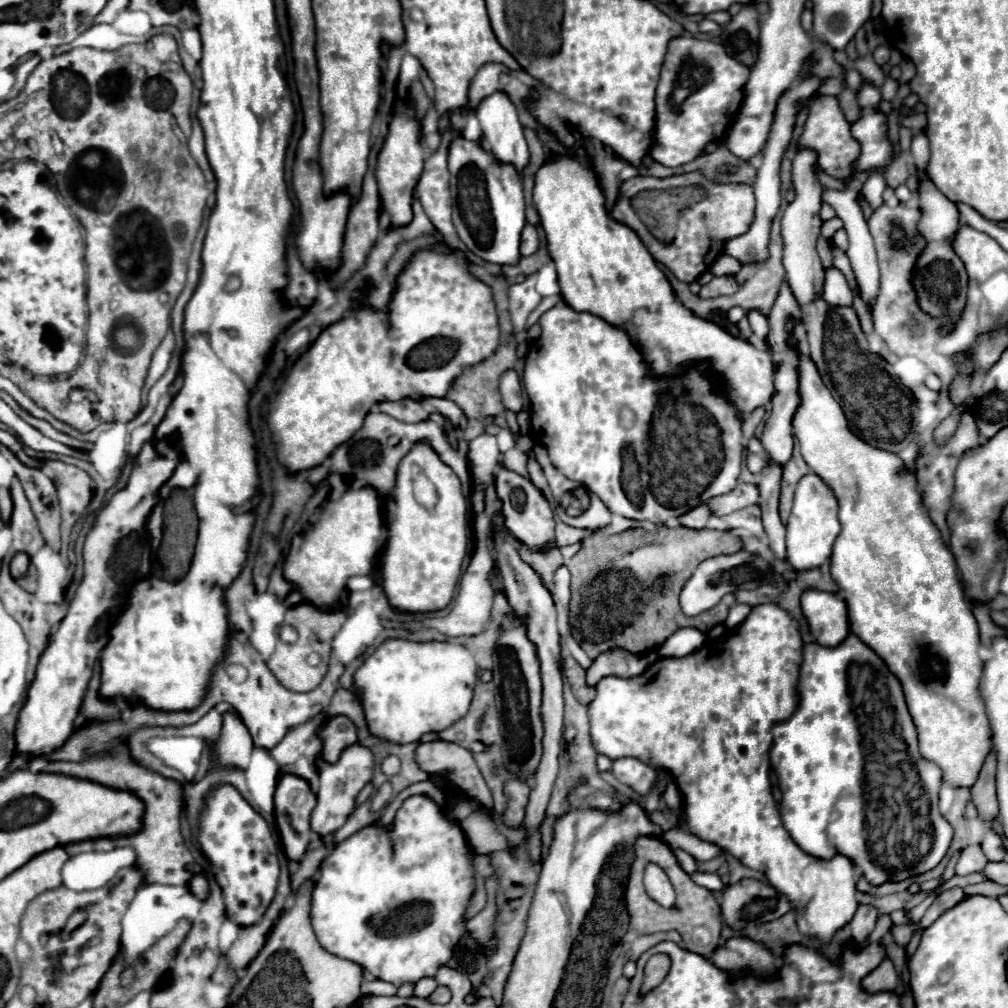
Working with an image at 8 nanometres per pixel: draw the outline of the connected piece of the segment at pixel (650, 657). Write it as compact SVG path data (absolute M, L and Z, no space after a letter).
M621 648L607 650L597 660L593 660L591 668L587 670L587 684L595 686L605 676L617 676L617 678L639 676L657 660L659 660L659 654L655 650L645 654L631 654Z

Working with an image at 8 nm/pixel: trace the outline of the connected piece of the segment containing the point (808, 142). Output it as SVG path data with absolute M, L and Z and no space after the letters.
M819 96L819 98L809 98L803 102L803 106L809 106L809 118L805 122L803 134L799 138L799 148L813 148L819 152L819 160L817 166L819 170L835 176L835 178L845 178L849 180L849 190L859 192L865 184L865 180L869 178L869 172L855 172L851 170L851 164L859 158L859 142L851 136L849 132L849 122L845 120L837 98L835 96Z

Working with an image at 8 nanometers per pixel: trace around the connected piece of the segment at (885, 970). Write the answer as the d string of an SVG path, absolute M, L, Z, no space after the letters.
M883 962L875 972L871 972L867 978L863 978L863 990L869 994L883 992L883 990L893 990L897 986L897 974L891 962Z

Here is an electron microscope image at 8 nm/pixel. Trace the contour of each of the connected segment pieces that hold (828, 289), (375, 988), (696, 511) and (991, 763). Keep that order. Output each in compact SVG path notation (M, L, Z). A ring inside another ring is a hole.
M837 268L825 270L825 286L823 286L823 298L831 306L851 306L853 304L853 292L847 286L845 276Z
M371 980L361 984L361 994L375 994L375 996L393 996L397 994L397 988L385 980Z
M701 504L701 506L689 510L687 514L683 514L683 516L679 518L679 524L681 524L681 526L687 526L687 528L705 528L709 516L711 516L709 508L707 508L705 504Z
M991 752L979 774L979 780L971 788L971 800L979 812L979 818L985 822L993 822L999 816L997 796L995 796L995 770L997 770L997 760L995 754Z

